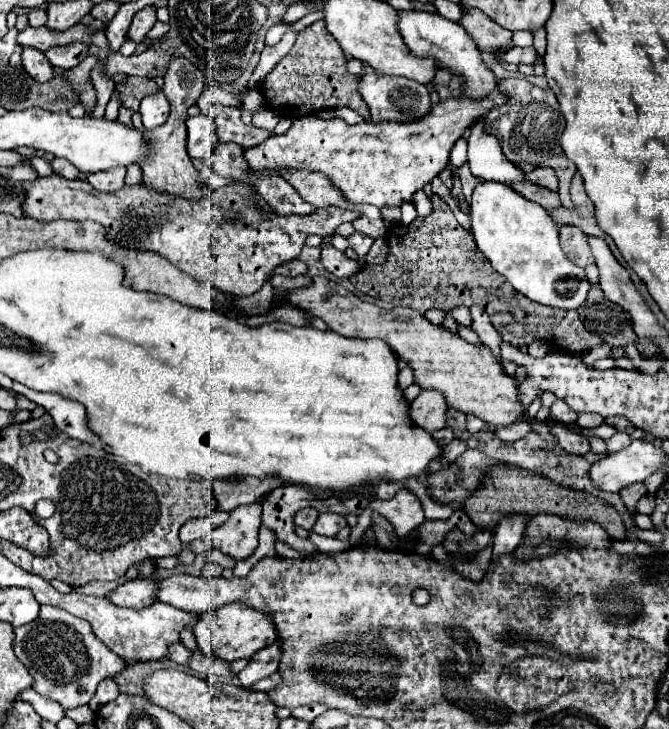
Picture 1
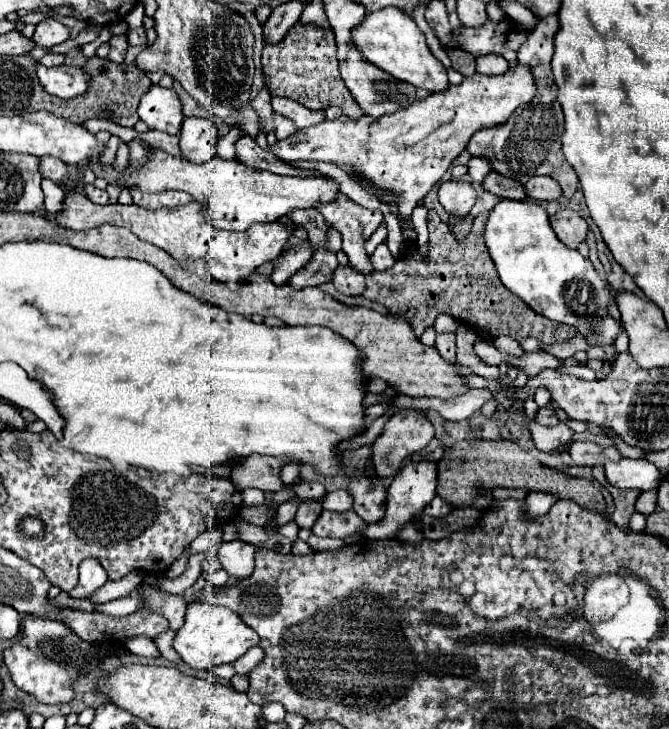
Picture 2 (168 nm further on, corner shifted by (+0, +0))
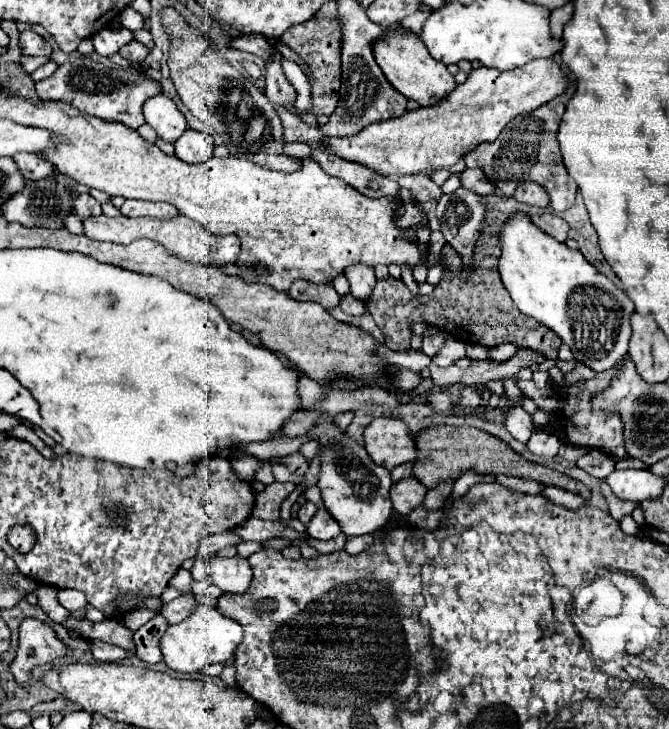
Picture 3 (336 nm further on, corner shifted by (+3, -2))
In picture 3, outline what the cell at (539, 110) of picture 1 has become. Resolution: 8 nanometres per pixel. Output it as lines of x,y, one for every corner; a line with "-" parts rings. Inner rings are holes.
570,87
554,97
554,101
548,101
546,105
514,117
500,133
500,137
492,143
480,143
476,149
464,155
466,167
480,167
484,175
498,187
498,191
504,197
512,197
516,187
524,181
536,181
544,185
544,189
550,193
550,203
556,213
562,213
574,205
574,197
578,191
576,181
566,173
566,167
562,163
562,155
558,149
558,123
562,119
564,107
570,99

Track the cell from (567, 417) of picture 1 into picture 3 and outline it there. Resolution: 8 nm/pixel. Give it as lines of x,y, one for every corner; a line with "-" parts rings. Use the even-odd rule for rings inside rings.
516,405
506,415
506,429
510,431
510,435
514,439
518,439
520,443
526,443
530,439
532,431
536,429
536,425
532,421
532,415
526,413
520,405

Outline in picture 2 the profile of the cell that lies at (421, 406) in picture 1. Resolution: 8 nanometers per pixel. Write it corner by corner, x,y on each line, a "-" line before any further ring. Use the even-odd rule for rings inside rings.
401,409
399,413
395,413
383,427
381,435
373,441
373,463
375,463
375,471
381,479
389,479
395,477
395,473
401,469
401,463
405,457
413,455
415,451
421,451
423,447
427,447
427,443
433,439
435,429
433,425
417,411
413,409

